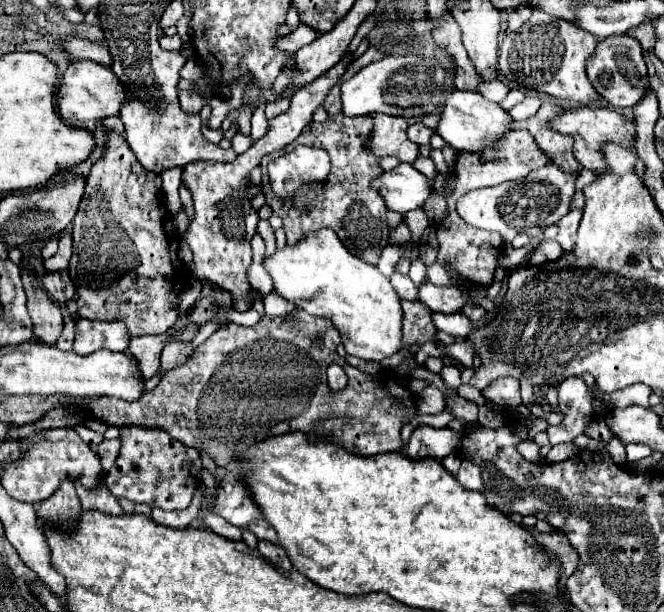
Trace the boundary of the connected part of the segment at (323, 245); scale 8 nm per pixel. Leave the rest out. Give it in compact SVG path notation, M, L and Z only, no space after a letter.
M320 229L306 233L298 243L264 257L262 265L272 279L274 293L306 313L328 317L334 323L348 355L364 361L382 361L402 349L402 307L390 279L374 265L350 255L334 231Z

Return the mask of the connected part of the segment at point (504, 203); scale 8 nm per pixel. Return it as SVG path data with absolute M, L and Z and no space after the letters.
M548 163L546 167L540 167L522 179L466 193L458 199L456 211L468 225L486 231L498 231L504 237L506 245L510 245L518 233L534 227L544 229L552 223L558 223L570 211L570 199L576 191L576 177L578 175L566 175L564 171L558 171L558 167Z

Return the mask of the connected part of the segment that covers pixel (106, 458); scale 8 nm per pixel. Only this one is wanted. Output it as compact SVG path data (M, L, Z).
M110 439L110 441L102 441L98 447L96 447L96 453L100 455L100 461L102 461L102 471L110 471L110 467L114 465L116 457L118 457L118 451L120 451L120 439Z

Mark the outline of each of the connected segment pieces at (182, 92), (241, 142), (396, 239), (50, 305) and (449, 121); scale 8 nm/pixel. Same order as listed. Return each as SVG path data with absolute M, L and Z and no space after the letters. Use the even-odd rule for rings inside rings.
M178 87L178 99L180 99L182 109L190 111L190 113L198 113L204 107L204 99L200 95L196 95L194 91L188 91L188 89Z
M236 133L236 135L232 137L232 149L234 149L236 153L244 153L244 151L248 151L250 145L252 145L252 137L250 137L250 135Z
M402 221L400 227L396 227L396 229L392 231L388 243L390 243L390 245L402 245L402 243L408 243L408 241L410 241L410 229L408 229L408 225Z
M34 289L28 297L28 313L32 317L36 337L46 345L54 345L62 333L62 313L58 303L52 301L46 291Z
M452 89L450 93L446 93L436 133L442 135L442 139L458 151L478 151L478 147L486 147L486 143L494 143L498 135L510 131L510 123L512 117L498 103L486 101L480 93L474 91Z

